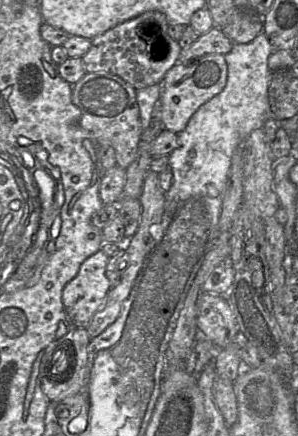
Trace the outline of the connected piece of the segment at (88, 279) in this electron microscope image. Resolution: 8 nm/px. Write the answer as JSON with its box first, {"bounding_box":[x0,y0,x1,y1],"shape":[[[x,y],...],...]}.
{"bounding_box":[62,250,111,328],"shape":[[[101,250],[88,257],[62,292],[65,312],[76,328],[86,328],[111,288],[106,277],[109,257]]]}

